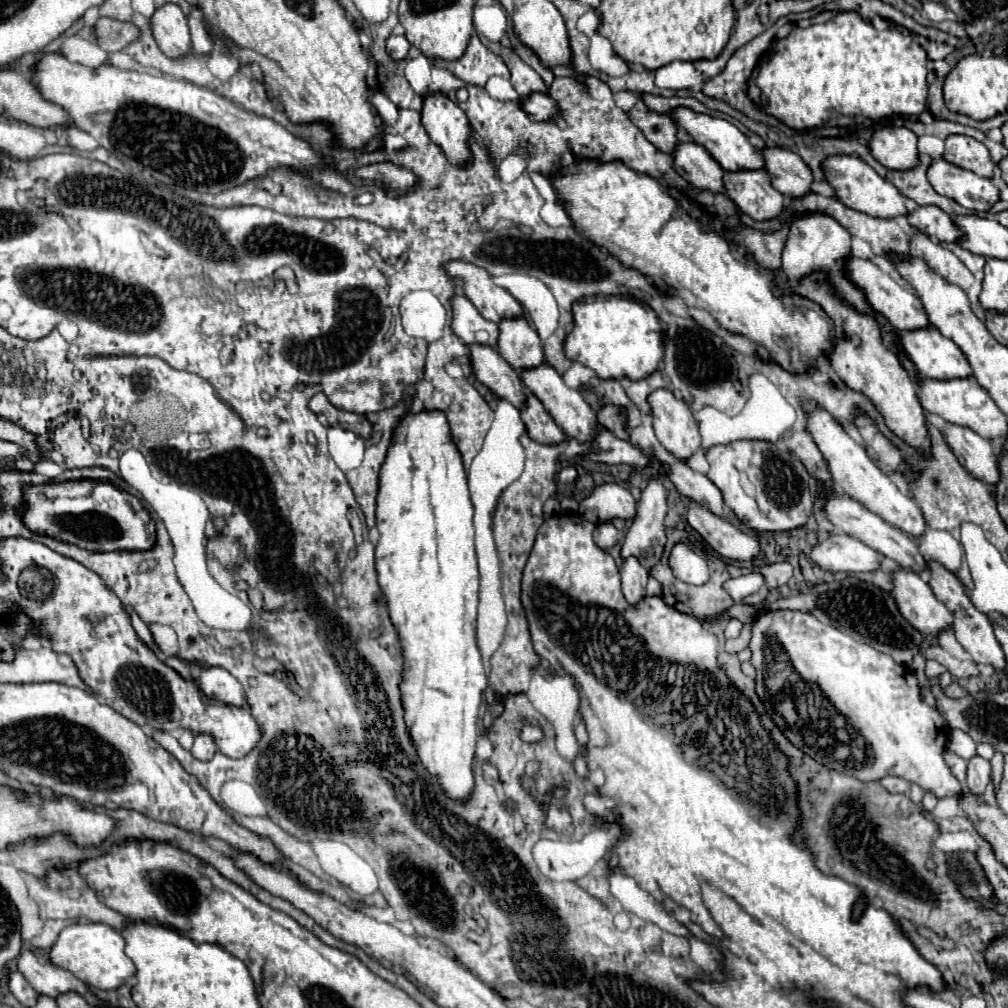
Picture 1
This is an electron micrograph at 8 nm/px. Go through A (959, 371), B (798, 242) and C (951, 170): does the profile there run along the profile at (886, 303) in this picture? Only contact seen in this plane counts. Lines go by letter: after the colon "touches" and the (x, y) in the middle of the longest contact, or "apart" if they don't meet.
A: touches (915, 329)
B: touches (859, 286)
C: apart

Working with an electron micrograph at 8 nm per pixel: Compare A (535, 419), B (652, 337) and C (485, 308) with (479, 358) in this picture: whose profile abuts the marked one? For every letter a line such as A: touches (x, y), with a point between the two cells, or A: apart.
A: touches (526, 402)
B: apart
C: apart

